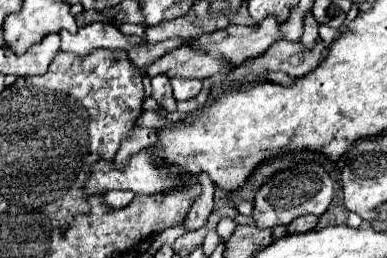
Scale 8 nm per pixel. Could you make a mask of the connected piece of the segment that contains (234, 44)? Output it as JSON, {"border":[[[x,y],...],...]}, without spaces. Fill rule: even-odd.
{"border":[[[268,17],[254,27],[230,25],[226,31],[218,29],[214,33],[202,33],[194,39],[192,45],[202,47],[210,55],[226,59],[236,67],[250,57],[262,55],[278,39],[282,39],[280,23],[276,17]]]}

